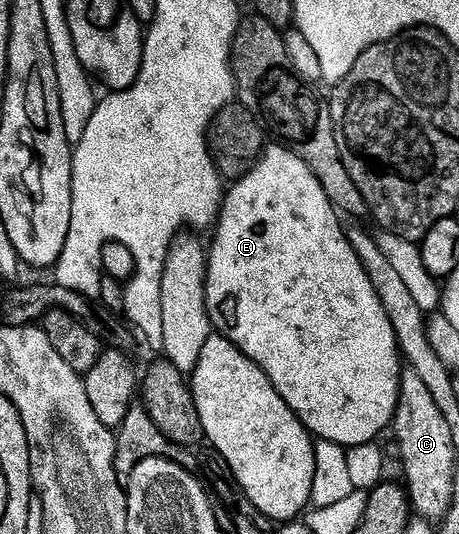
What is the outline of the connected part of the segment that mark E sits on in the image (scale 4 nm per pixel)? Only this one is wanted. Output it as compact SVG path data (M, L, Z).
M269 142L252 164L252 167L231 184L232 187L223 192L220 213L216 216L214 230L211 232L212 244L206 247L206 266L204 269L204 300L208 310L208 319L219 334L224 335L250 361L254 361L270 377L274 389L296 412L298 421L316 439L329 439L350 448L359 443L370 443L377 438L380 430L387 428L392 422L392 414L396 412L396 393L400 390L400 373L402 370L402 354L396 346L396 334L390 325L390 317L386 317L386 309L382 309L382 301L378 301L378 293L374 293L374 285L370 285L370 277L366 277L366 269L362 269L362 261L358 261L358 253L346 241L346 233L342 226L341 216L333 207L322 185L318 185L318 177L310 173L306 161L292 152L291 146L283 142Z

